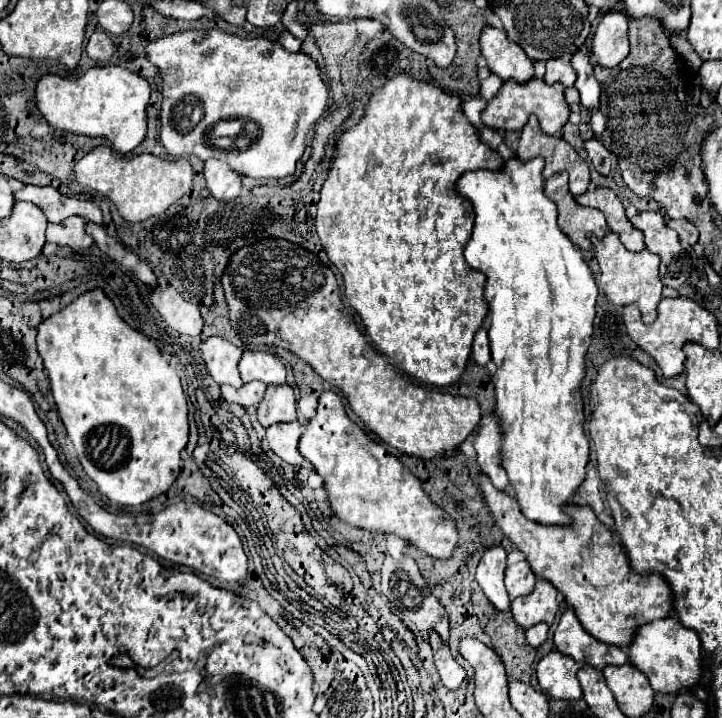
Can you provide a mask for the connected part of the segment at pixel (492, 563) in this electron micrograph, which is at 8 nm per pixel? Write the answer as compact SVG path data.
M500 545L486 549L476 567L478 585L492 601L492 605L500 611L506 611L510 605L510 599L504 587L504 569L506 569L506 551Z

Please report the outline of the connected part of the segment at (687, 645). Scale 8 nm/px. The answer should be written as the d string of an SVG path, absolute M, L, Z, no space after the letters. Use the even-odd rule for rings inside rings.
M676 617L656 619L638 629L634 643L630 645L630 663L638 667L650 681L654 693L680 693L698 685L702 677L700 639L692 629L686 629Z

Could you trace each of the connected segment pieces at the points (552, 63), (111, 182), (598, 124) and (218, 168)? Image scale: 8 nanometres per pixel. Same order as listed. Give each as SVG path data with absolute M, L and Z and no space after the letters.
M550 59L550 61L546 61L544 81L546 81L548 85L552 85L552 83L562 83L564 87L574 87L576 73L574 73L574 69L572 69L572 65L570 65L568 61Z
M106 145L94 147L76 163L76 181L112 199L118 207L118 213L126 221L134 223L146 221L154 215L162 215L170 205L174 205L188 193L192 179L194 171L184 157L176 161L168 161L148 153L136 157L122 157Z
M596 109L596 111L590 113L590 121L592 121L592 131L594 131L594 135L600 139L602 133L604 133L604 129L606 129L606 117Z
M208 159L206 167L204 167L204 175L206 175L206 183L208 183L208 189L214 199L232 201L232 199L240 197L240 193L242 193L240 175L234 173L226 163L222 163L218 159Z

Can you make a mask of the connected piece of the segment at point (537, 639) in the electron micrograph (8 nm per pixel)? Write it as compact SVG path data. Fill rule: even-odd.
M538 623L538 625L530 627L530 629L526 629L526 639L528 639L528 643L532 647L542 645L546 641L546 635L548 635L548 625L546 623Z

